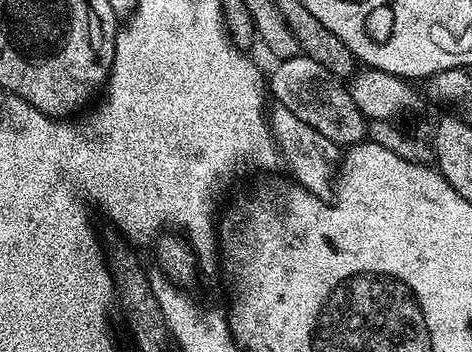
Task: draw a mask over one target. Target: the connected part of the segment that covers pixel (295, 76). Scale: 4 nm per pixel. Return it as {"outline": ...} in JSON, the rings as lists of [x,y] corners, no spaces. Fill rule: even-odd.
{"outline":[[[297,55],[288,60],[280,60],[276,68],[269,72],[269,92],[275,96],[280,105],[293,114],[297,114],[303,122],[309,122],[313,130],[325,134],[329,142],[340,146],[350,146],[360,143],[367,135],[367,120],[361,110],[350,97],[350,90],[344,81],[338,80],[321,62],[313,62],[313,58]]]}

